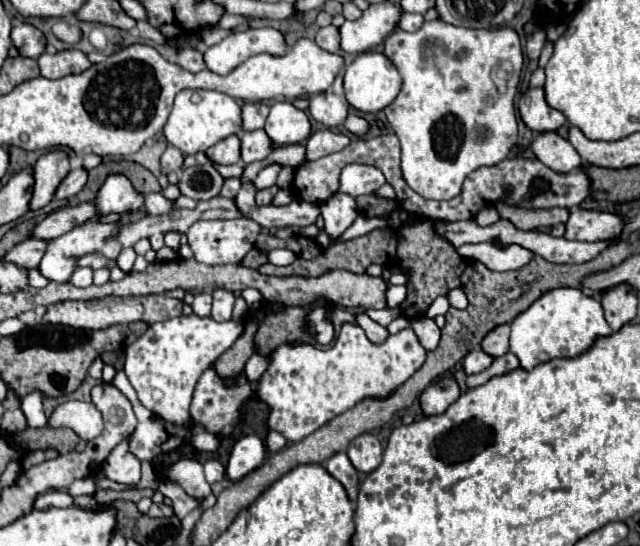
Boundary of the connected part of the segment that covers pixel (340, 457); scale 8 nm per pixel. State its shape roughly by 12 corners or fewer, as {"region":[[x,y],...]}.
{"region":[[345,452],[325,462],[351,502],[357,500],[359,476]]}

